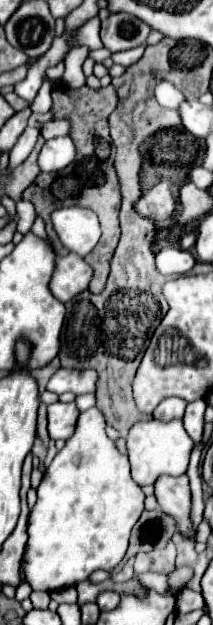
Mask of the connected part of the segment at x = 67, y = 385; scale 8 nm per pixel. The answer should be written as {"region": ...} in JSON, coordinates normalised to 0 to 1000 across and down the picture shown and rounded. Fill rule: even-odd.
{"region":[[[277,589],[239,608],[221,611],[221,624],[258,630],[296,627],[343,627],[343,630],[408,630],[446,627],[446,611],[455,611],[455,595],[446,592],[305,592]]]}

